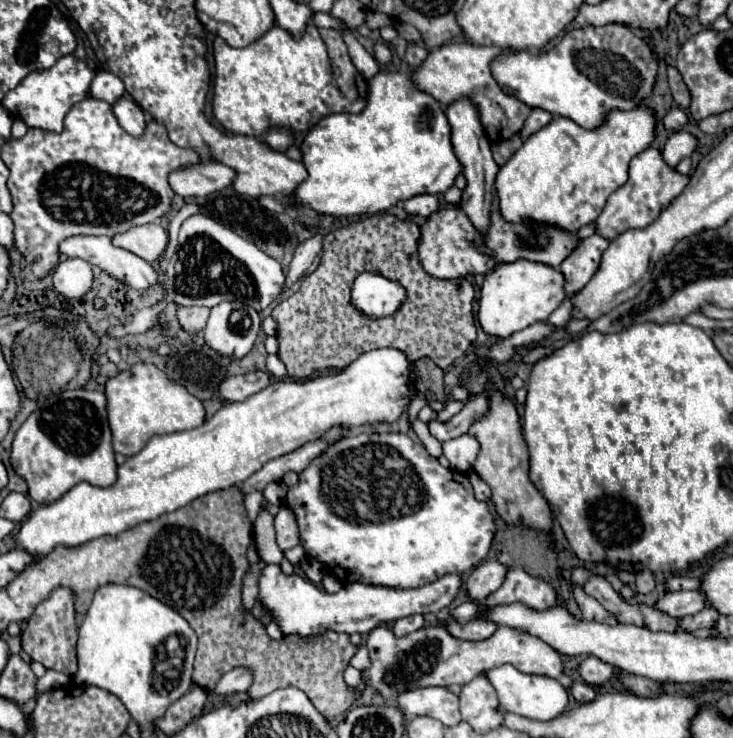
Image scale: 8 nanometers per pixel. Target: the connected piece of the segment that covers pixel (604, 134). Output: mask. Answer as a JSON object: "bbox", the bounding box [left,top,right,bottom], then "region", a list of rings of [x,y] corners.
{"bbox":[496,105,656,231],"region":[[[644,105],[630,111],[612,109],[596,129],[582,129],[568,117],[554,117],[500,167],[496,191],[502,217],[512,223],[534,219],[566,231],[596,221],[608,195],[628,181],[630,159],[654,141],[654,129],[656,117]]]}

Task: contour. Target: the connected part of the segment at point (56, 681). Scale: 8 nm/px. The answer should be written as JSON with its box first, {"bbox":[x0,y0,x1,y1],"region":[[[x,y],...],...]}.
{"bbox":[38,669,70,693],"region":[[[48,669],[44,677],[38,679],[38,691],[44,693],[44,691],[50,691],[50,689],[56,689],[56,687],[64,687],[70,683],[70,677],[66,677],[64,673],[58,673],[54,669]]]}

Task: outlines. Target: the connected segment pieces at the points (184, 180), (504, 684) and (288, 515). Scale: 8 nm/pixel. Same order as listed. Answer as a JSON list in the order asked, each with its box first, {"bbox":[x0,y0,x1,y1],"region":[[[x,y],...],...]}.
[{"bbox":[170,161,236,197],"region":[[[206,161],[196,163],[192,167],[174,171],[170,175],[172,189],[182,197],[204,197],[214,191],[222,191],[232,187],[232,181],[236,177],[236,171],[228,165]]]},{"bbox":[484,665,568,721],"region":[[[502,665],[502,667],[490,669],[484,675],[496,689],[500,705],[510,713],[516,713],[516,715],[522,715],[528,719],[536,719],[536,721],[550,721],[550,719],[558,717],[568,705],[568,693],[566,693],[564,685],[552,677],[526,675],[526,673],[520,673],[512,665]]]},{"bbox":[274,503,300,551],"region":[[[284,503],[280,507],[280,513],[274,517],[274,527],[276,527],[276,533],[278,533],[276,541],[278,541],[278,547],[282,551],[300,545],[300,533],[298,533],[298,525],[296,525],[296,515],[292,513],[288,503]]]}]

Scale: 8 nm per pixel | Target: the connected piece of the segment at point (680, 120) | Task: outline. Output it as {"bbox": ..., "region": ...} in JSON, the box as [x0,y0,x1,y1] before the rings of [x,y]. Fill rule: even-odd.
{"bbox":[664,109,688,131],"region":[[[670,109],[666,113],[666,117],[664,117],[664,127],[672,129],[672,131],[678,131],[680,127],[686,125],[686,121],[688,121],[688,117],[686,117],[686,113],[682,109]]]}

